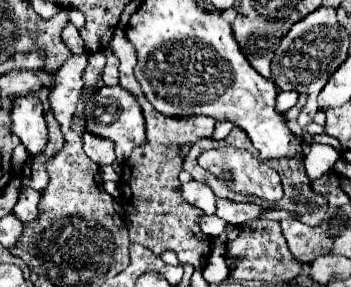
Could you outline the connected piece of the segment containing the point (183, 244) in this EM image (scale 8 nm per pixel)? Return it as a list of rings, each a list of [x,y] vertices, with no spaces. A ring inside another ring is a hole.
[[[121,27],[115,29],[115,35],[111,39],[111,49],[115,55],[119,55],[119,85],[129,91],[145,117],[145,145],[133,149],[131,157],[125,161],[127,167],[123,167],[121,173],[121,203],[123,203],[123,219],[129,229],[129,237],[133,243],[139,243],[153,251],[153,255],[161,255],[165,251],[175,251],[181,263],[189,263],[195,269],[203,269],[209,259],[209,237],[205,237],[199,229],[197,217],[201,215],[199,209],[193,209],[191,205],[185,205],[181,197],[177,197],[177,175],[183,169],[183,153],[181,147],[185,144],[195,144],[197,139],[210,136],[214,131],[215,119],[209,116],[191,115],[185,117],[165,117],[145,101],[141,95],[141,87],[137,87],[133,67],[135,67],[135,49],[129,41],[125,41],[125,31]]]

